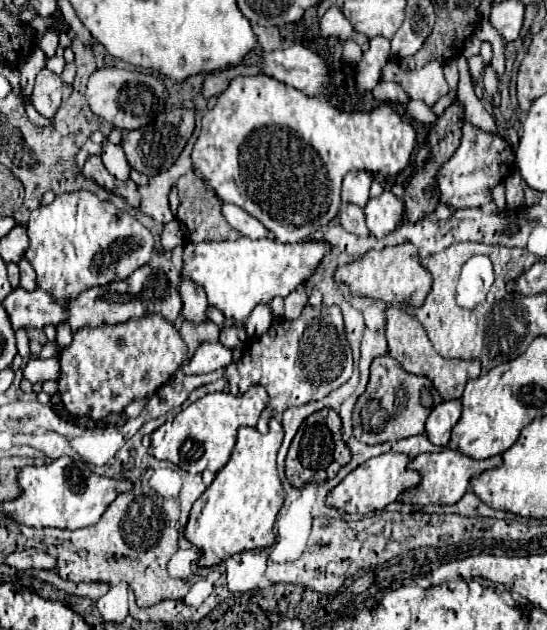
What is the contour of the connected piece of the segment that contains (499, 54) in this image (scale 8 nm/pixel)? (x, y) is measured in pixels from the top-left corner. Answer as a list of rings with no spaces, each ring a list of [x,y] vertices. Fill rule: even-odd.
[[[481,22],[479,26],[477,26],[477,30],[475,30],[475,36],[479,38],[479,40],[485,40],[485,42],[489,42],[491,46],[493,46],[493,68],[499,72],[499,74],[503,74],[503,64],[501,62],[505,62],[505,40],[501,38],[501,34],[489,24],[489,22]]]

